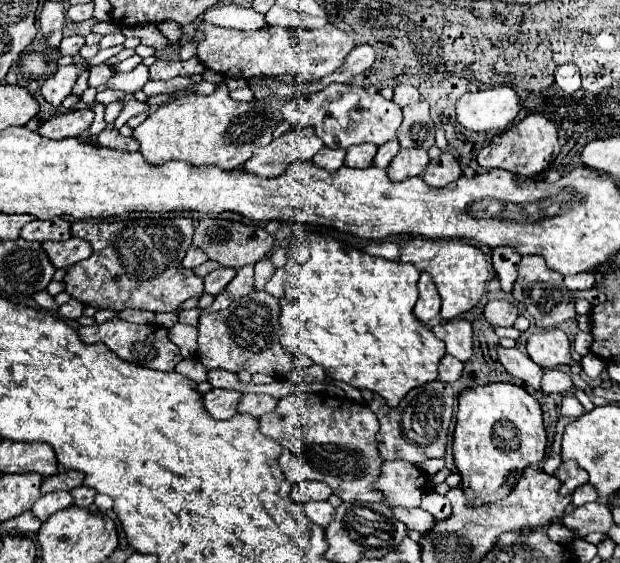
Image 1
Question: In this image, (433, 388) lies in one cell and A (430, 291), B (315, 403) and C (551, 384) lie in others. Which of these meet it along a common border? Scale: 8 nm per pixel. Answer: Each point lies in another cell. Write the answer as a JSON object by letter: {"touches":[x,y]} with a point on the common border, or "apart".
{"A":"apart","B":{"touches":[377,431]},"C":"apart"}

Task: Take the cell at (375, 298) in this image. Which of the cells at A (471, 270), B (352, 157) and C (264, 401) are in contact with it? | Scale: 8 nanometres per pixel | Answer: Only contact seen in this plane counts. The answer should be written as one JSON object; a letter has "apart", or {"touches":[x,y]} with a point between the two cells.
{"A":{"touches":[410,263]},"B":"apart","C":"apart"}

